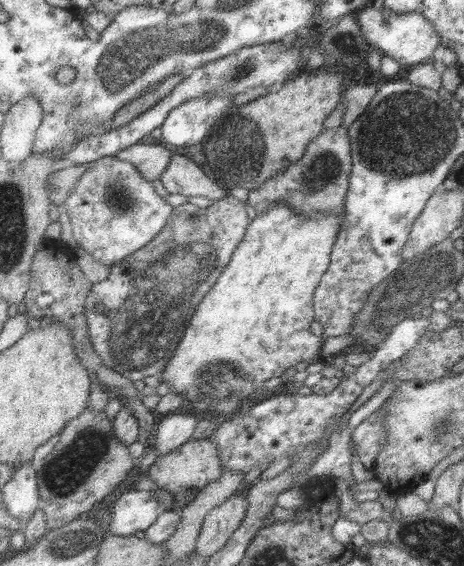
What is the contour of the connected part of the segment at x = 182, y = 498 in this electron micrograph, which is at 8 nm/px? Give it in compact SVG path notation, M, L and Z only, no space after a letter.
M191 439L185 445L167 455L158 456L155 462L148 468L148 477L160 488L172 493L175 503L172 509L182 509L188 503L191 503L210 483L217 481L225 470L220 455L219 446L209 439Z

